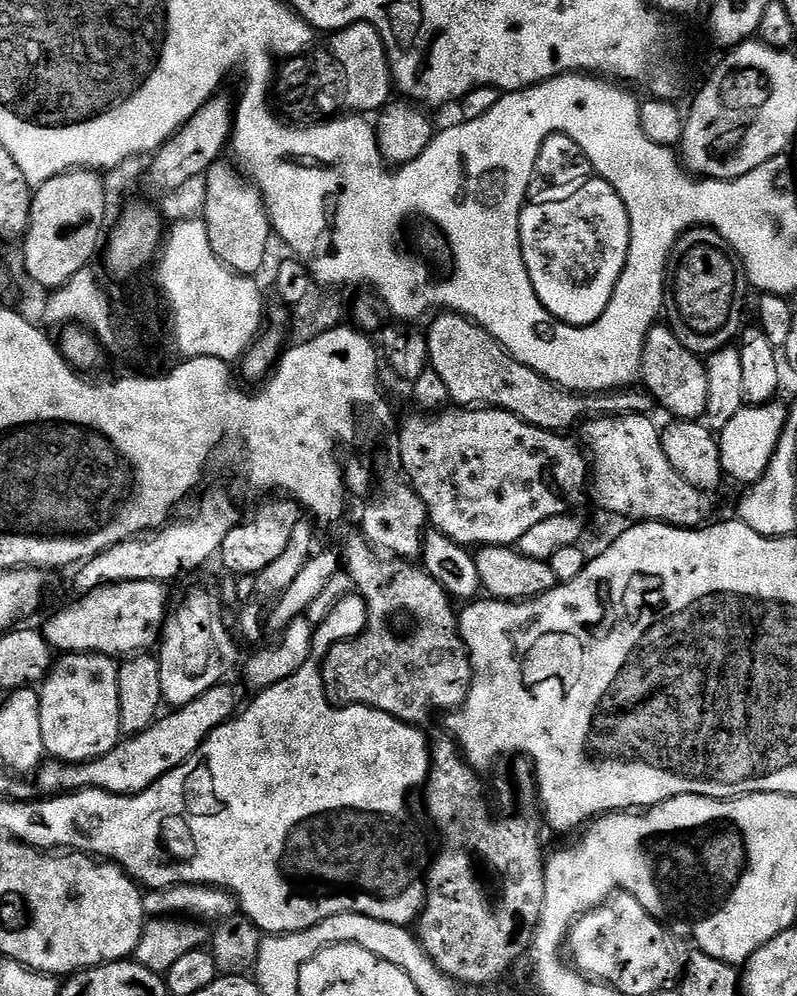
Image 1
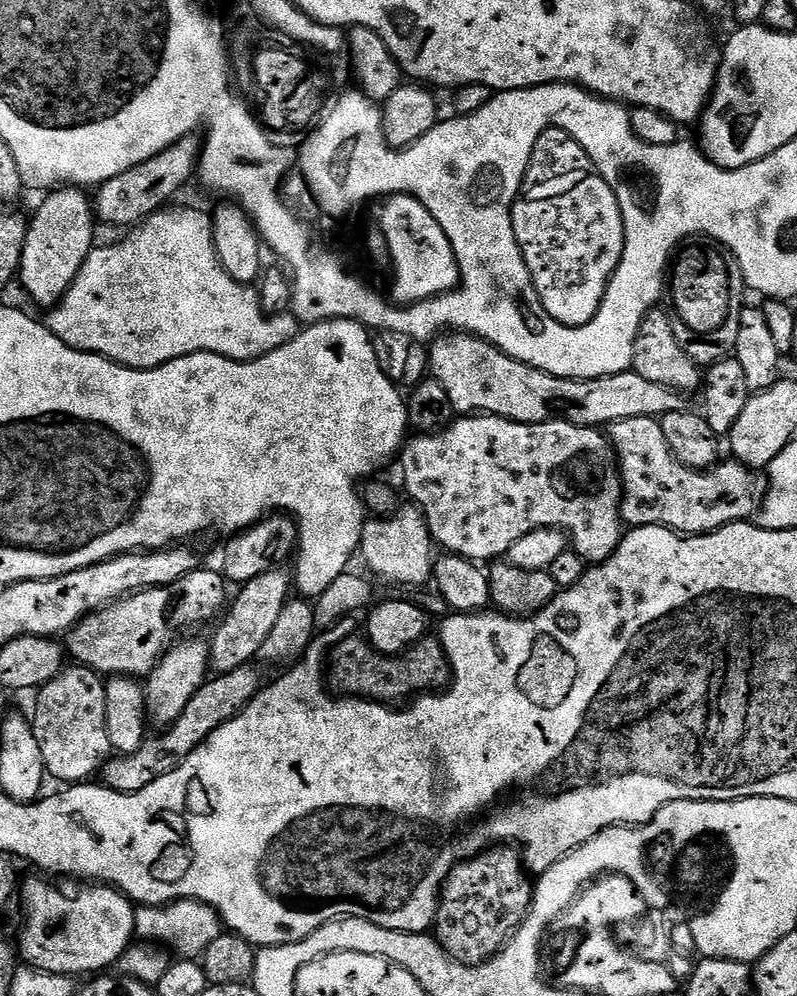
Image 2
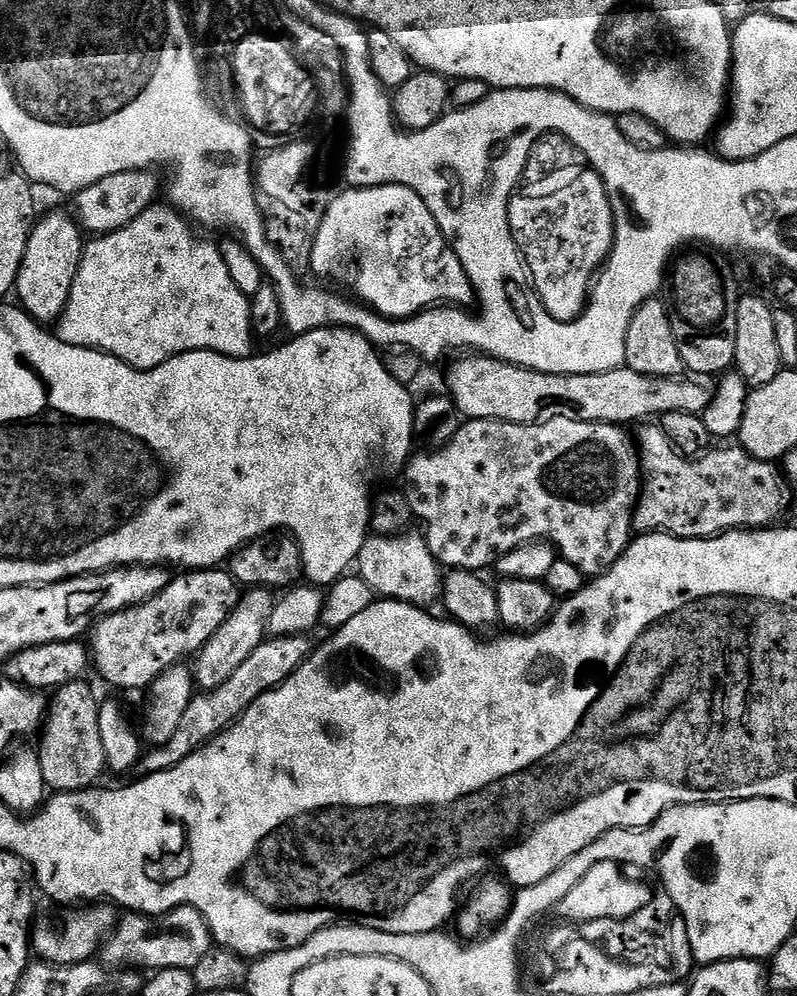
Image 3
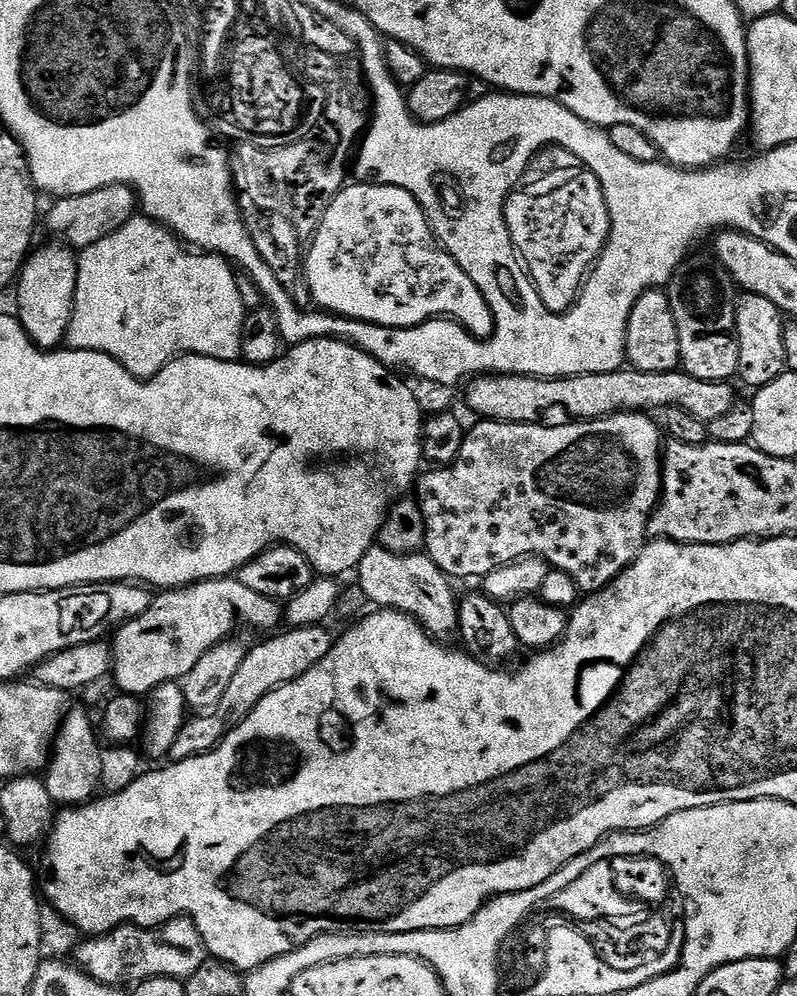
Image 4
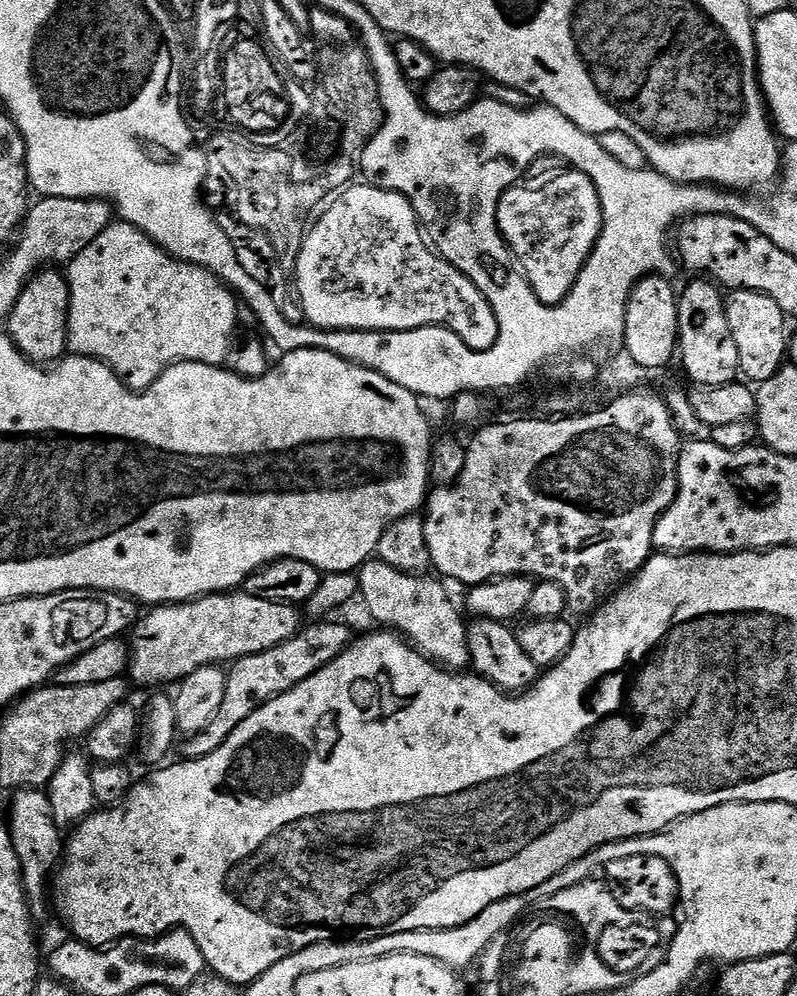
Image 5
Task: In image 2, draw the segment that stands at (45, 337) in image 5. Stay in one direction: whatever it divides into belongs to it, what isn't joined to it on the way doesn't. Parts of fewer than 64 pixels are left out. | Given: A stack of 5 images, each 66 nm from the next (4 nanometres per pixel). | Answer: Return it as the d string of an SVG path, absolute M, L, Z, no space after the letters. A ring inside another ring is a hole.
M60 186L49 191L48 196L40 204L40 209L30 216L26 242L20 259L20 270L18 273L18 284L28 291L28 296L36 304L41 304L44 310L55 309L60 299L66 294L66 290L74 282L78 270L82 270L82 262L92 253L96 236L96 228L92 225L94 221L94 204L89 193L76 186Z

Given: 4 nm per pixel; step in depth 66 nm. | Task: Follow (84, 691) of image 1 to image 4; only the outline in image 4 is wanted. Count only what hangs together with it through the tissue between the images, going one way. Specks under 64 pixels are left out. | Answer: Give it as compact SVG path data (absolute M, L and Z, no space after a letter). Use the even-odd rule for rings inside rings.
M69 707L64 721L60 724L60 732L52 746L52 759L43 773L42 779L50 794L53 805L75 806L86 804L101 791L102 778L102 740L92 729L92 720L84 708Z

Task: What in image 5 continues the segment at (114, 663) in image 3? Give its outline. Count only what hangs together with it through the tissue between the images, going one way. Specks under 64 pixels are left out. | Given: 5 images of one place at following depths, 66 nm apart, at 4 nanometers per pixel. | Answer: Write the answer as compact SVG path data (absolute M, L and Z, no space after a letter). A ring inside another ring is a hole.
M211 592L197 600L187 600L181 604L165 604L151 609L149 616L141 615L130 632L130 677L136 684L168 684L179 682L194 670L207 664L227 665L250 654L270 650L295 636L302 627L301 609L294 604L279 604L266 598L254 598L249 592Z

